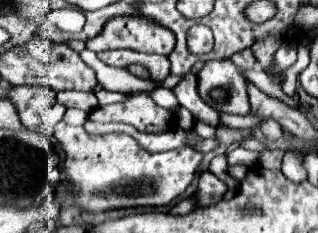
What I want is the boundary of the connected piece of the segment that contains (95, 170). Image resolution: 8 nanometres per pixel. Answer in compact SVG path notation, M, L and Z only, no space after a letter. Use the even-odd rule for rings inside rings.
M52 91L52 96L54 96L54 104L52 104L52 106L50 106L50 108L46 108L46 110L44 110L44 112L42 112L42 118L40 118L40 120L42 120L42 122L40 122L40 126L38 126L38 128L36 128L36 130L30 130L30 132L40 132L40 134L44 134L44 136L48 136L48 141L52 141L53 142L53 150L56 148L56 141L53 140L54 136L56 136L56 140L58 140L58 142L60 142L60 144L62 144L62 150L64 150L64 152L66 152L66 174L68 174L68 178L70 178L70 182L72 182L72 188L74 188L74 190L78 190L78 204L80 204L80 206L82 206L82 210L84 210L84 212L108 212L108 210L114 210L114 208L136 208L136 206L166 206L166 204L170 204L170 202L172 202L172 200L174 200L174 198L176 198L176 196L180 196L180 194L182 194L182 192L184 192L184 190L186 190L186 188L188 188L188 186L190 186L190 182L192 182L192 180L194 180L194 176L196 176L196 170L198 170L198 166L200 166L200 162L202 162L202 154L200 154L200 152L196 152L196 150L186 150L186 148L176 148L176 150L166 150L166 152L158 152L158 154L150 154L150 152L146 152L146 150L144 150L144 148L140 148L140 144L138 144L138 142L136 142L136 140L134 140L134 138L132 138L132 136L128 136L128 134L118 134L118 132L114 132L114 134L88 134L88 132L86 132L86 130L84 130L84 128L78 128L78 126L70 126L70 124L66 124L66 122L59 122L65 111L66 108L65 106L57 103L56 99L55 99L55 94ZM53 125L54 126L54 136L50 136L50 132L46 131L46 128L51 127Z

